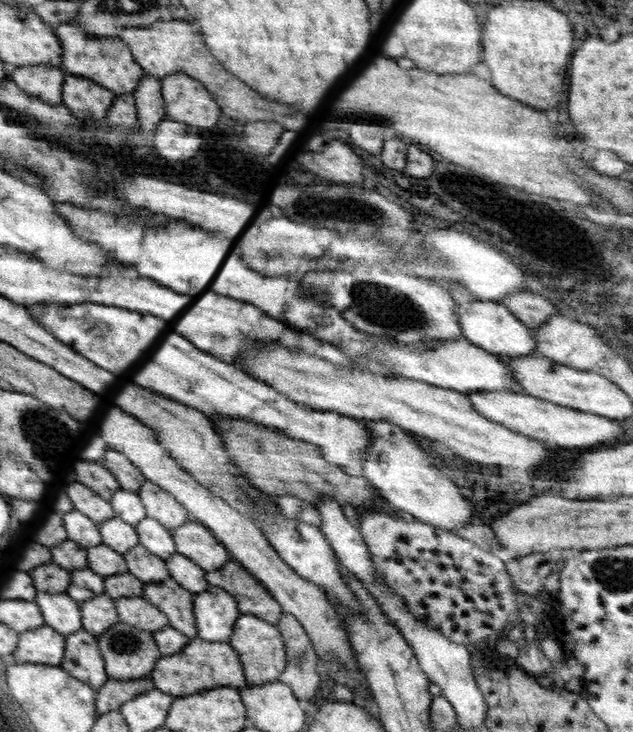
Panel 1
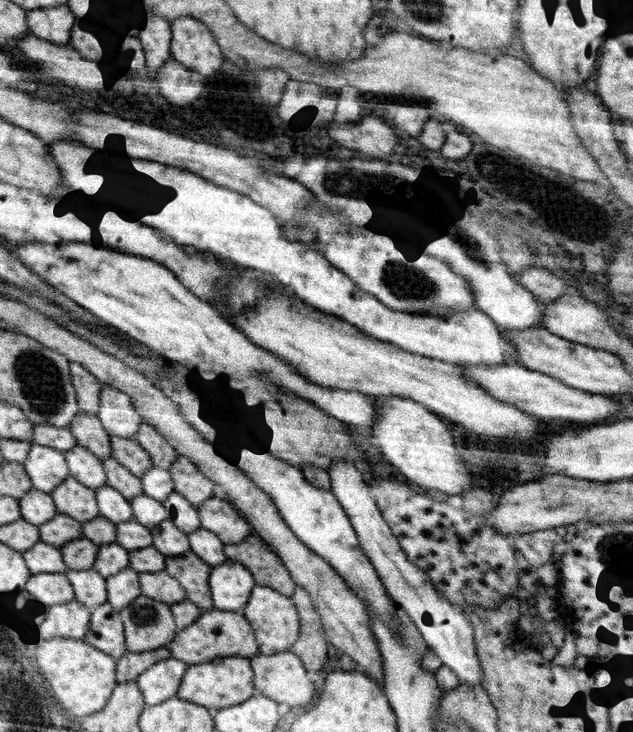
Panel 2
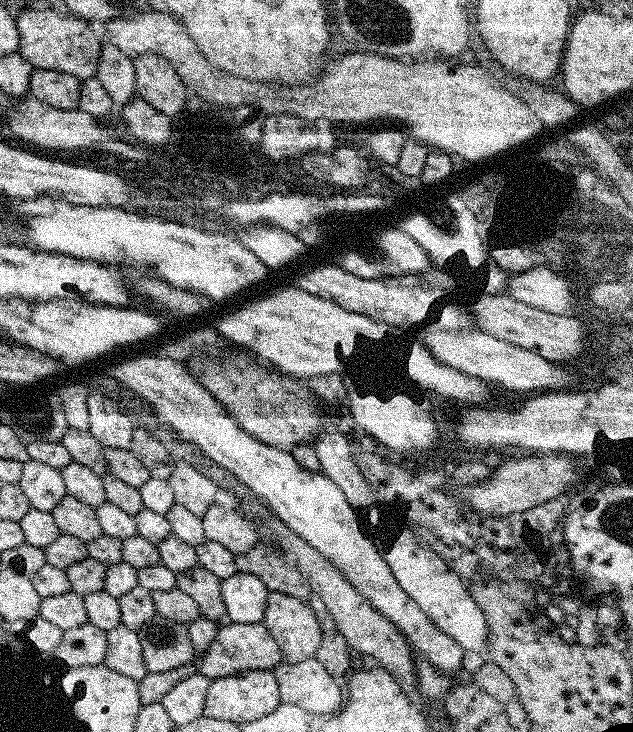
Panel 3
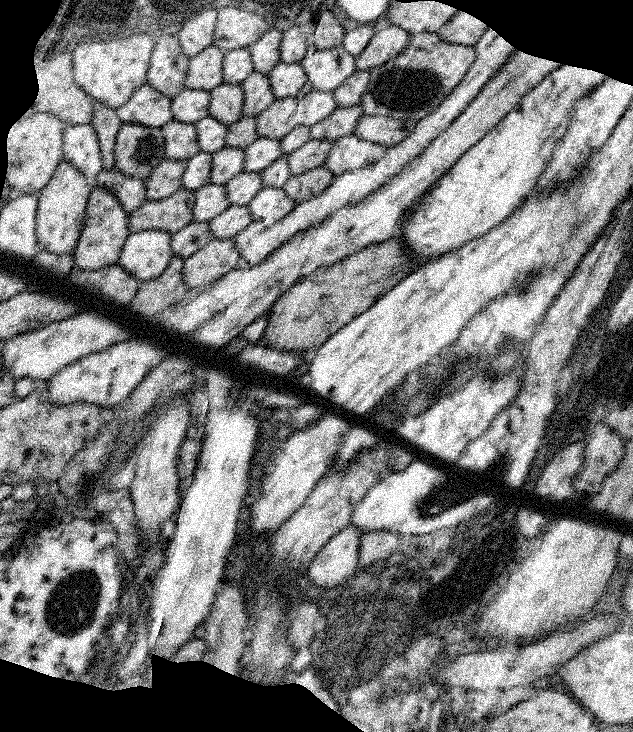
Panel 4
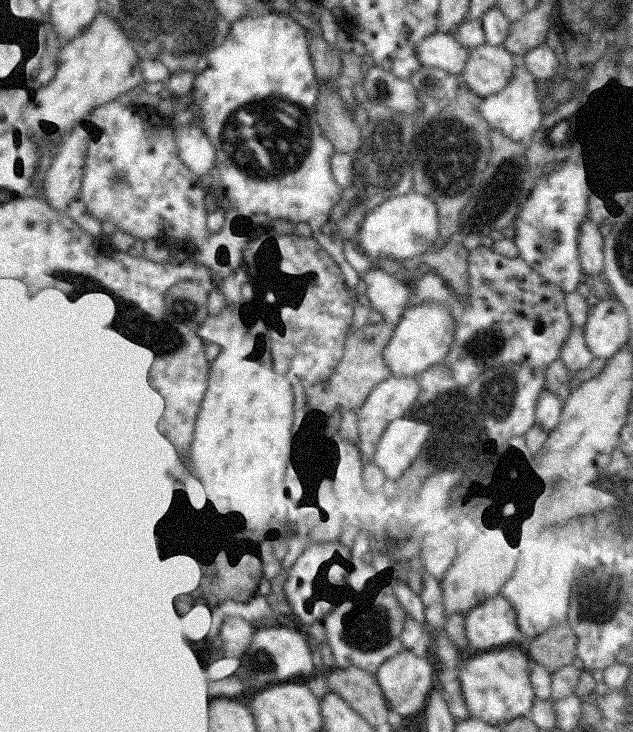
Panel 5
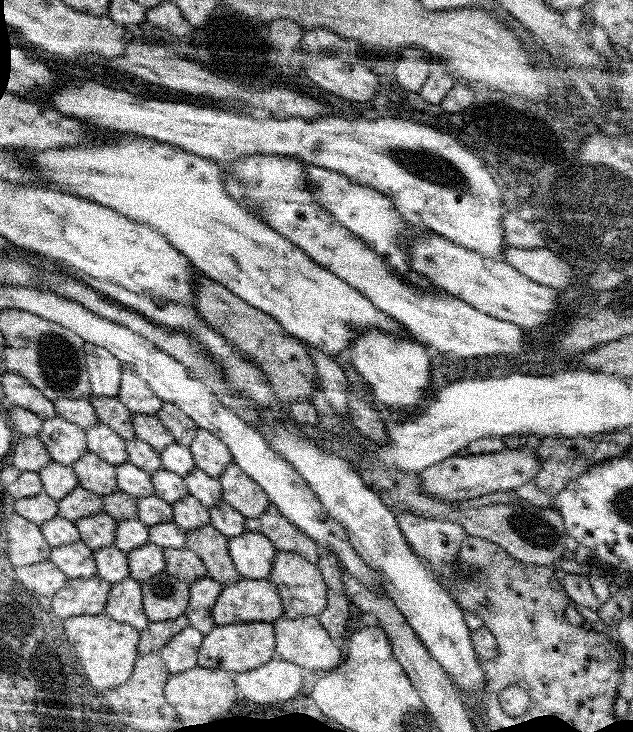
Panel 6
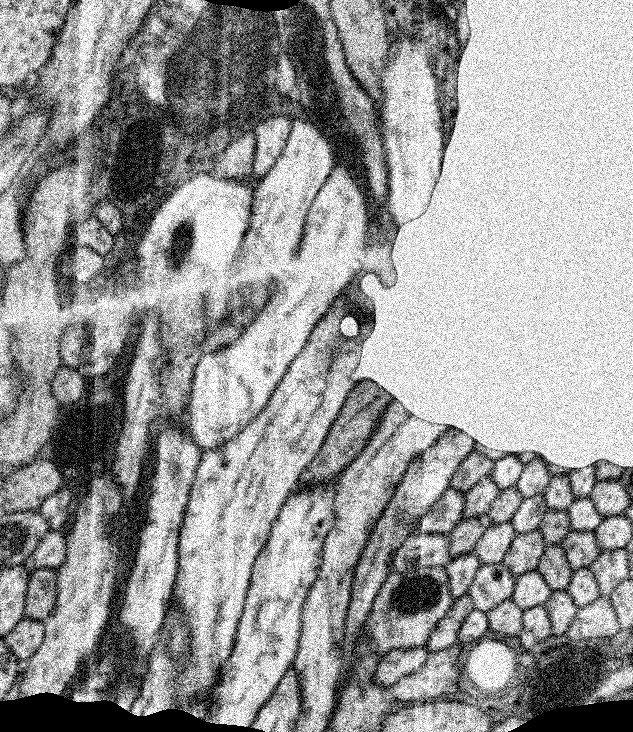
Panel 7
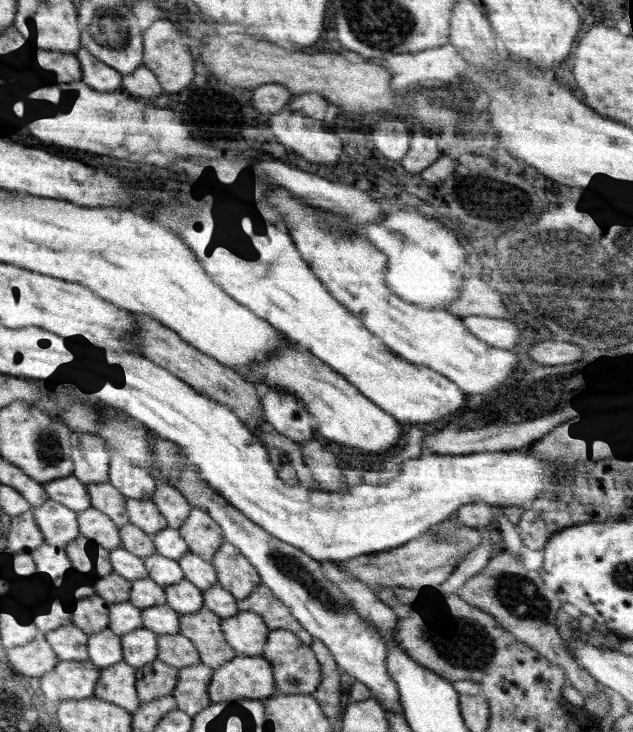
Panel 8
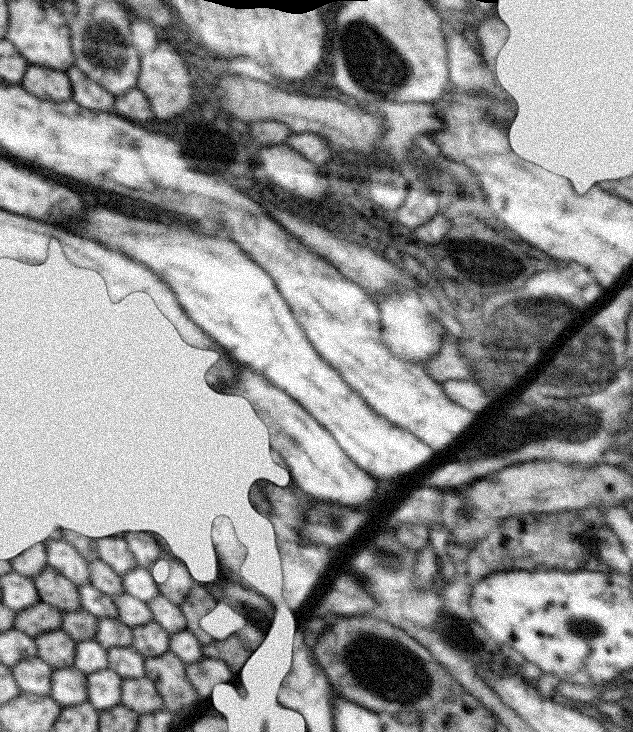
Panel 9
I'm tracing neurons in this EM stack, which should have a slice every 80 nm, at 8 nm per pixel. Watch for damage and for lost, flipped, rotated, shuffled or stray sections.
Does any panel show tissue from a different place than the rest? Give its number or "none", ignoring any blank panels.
5

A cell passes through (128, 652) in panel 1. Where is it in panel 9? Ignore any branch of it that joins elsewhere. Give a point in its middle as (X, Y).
(119, 724)

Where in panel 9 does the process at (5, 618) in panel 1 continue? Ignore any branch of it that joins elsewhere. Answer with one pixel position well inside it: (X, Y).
(32, 676)

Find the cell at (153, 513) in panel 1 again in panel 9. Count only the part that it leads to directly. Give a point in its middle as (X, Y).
(174, 579)

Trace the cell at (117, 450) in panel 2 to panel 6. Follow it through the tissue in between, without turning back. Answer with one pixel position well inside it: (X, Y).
(148, 428)

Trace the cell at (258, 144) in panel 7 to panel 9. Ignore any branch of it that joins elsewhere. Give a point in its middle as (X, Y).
(469, 395)

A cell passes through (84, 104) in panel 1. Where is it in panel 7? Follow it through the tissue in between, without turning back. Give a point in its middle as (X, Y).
(41, 591)

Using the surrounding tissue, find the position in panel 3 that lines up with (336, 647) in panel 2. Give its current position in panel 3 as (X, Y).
(354, 647)

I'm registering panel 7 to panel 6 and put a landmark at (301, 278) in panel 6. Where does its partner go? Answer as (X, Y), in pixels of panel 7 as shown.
(316, 360)

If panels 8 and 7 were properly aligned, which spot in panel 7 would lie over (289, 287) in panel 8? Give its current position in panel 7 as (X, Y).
(250, 357)

